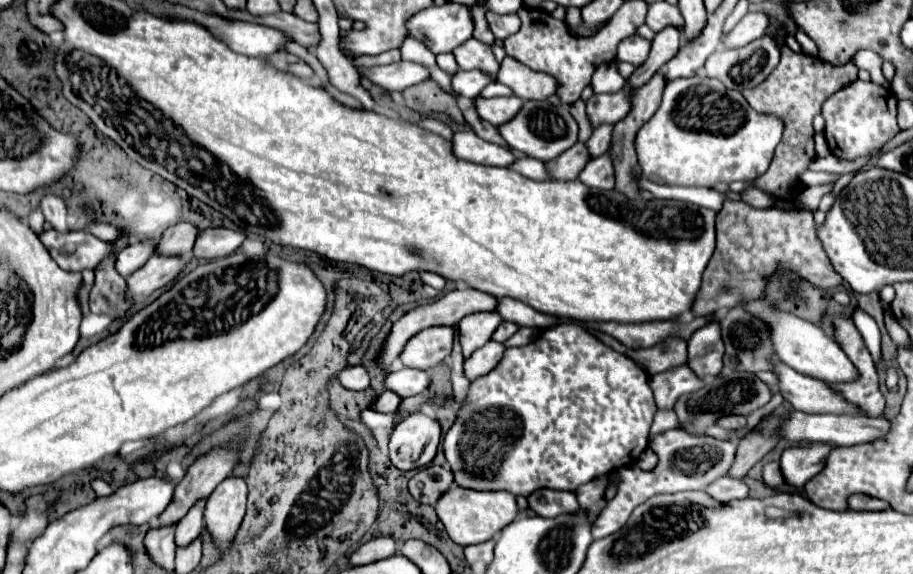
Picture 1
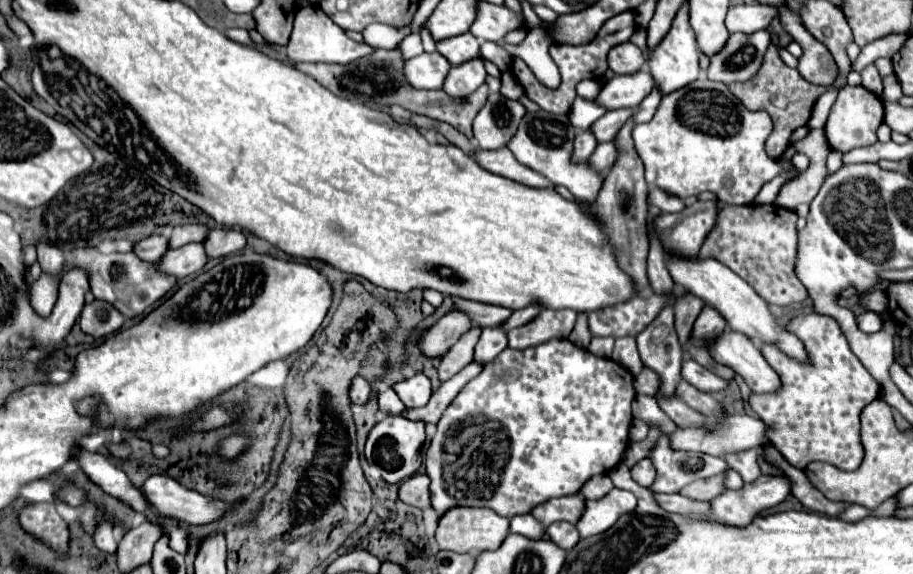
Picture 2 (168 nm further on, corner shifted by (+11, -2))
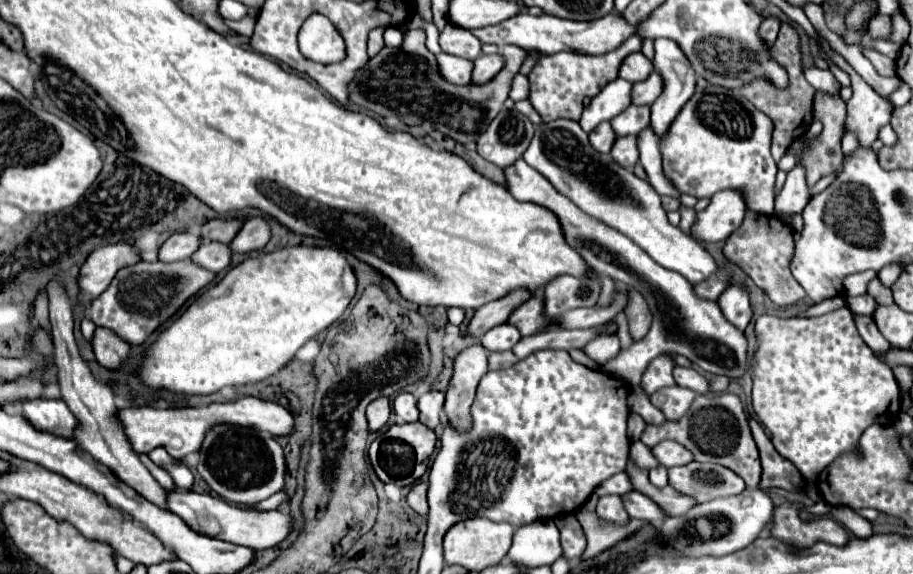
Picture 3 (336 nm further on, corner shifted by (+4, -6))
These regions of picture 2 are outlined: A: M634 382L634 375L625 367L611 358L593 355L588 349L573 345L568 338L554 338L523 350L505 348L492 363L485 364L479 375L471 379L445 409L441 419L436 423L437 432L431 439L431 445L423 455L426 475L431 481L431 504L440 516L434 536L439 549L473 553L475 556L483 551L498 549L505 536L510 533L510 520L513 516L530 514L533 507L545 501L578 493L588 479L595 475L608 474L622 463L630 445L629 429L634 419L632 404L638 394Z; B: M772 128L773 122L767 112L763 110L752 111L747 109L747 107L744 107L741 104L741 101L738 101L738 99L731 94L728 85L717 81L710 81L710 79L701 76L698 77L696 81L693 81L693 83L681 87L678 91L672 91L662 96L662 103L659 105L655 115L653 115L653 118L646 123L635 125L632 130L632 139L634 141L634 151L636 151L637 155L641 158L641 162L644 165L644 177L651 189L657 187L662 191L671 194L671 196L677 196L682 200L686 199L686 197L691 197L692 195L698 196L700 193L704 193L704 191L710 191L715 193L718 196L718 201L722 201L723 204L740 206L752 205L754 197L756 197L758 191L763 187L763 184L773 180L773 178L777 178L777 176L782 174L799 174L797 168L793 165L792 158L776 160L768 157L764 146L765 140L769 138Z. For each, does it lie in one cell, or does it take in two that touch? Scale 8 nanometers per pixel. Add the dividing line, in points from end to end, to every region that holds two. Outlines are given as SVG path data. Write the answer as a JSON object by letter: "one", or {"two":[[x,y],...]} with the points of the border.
{"A":{"two":[[440,516],[450,506],[486,506],[510,519]]},"B":"one"}

